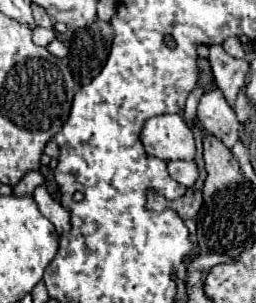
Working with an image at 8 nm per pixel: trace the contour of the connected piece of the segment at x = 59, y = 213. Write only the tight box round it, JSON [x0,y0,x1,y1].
[33,185,71,233]

